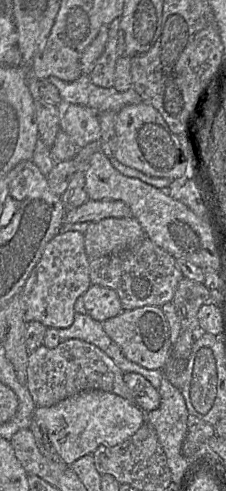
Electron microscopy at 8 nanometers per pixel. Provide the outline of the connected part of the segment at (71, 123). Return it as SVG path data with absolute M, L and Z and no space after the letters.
M78 104L64 105L60 130L70 137L77 148L98 141L101 138L98 112L90 107Z

